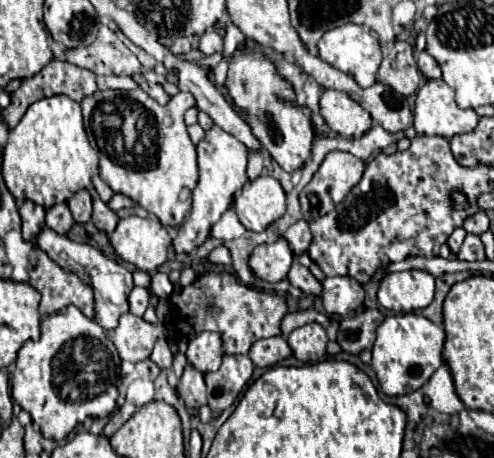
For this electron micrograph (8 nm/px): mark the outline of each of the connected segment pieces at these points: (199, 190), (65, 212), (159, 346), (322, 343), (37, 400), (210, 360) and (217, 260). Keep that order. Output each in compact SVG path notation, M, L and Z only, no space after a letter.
M213 126L203 142L197 144L197 156L199 156L199 182L193 190L193 206L181 228L177 230L177 236L173 238L173 252L193 256L195 250L209 238L211 226L221 218L221 214L229 208L229 202L233 194L247 182L245 168L247 168L247 148L241 144L235 136L221 130L219 126Z
M55 204L55 208L49 208L45 224L47 224L47 228L55 230L57 234L67 234L69 228L73 226L73 216L71 216L67 204Z
M155 342L155 348L153 348L153 352L151 352L149 358L151 358L161 370L171 368L171 364L173 364L173 352L171 352L171 348L169 348L167 342Z
M317 322L305 324L301 328L295 328L289 338L287 338L293 356L301 362L319 362L325 356L325 348L327 348L327 334L323 330L323 326L319 326Z
M67 306L41 322L41 338L37 342L27 340L27 344L21 346L11 374L11 396L25 412L31 414L45 438L63 440L85 418L107 418L113 412L117 402L119 366L119 352L115 344L111 344L107 332L95 320L83 316L79 308Z
M201 332L189 342L185 356L187 356L187 364L203 374L219 370L223 358L221 336L217 332Z
M219 246L219 248L215 248L211 254L209 254L209 260L213 262L213 264L229 264L231 262L231 252L225 248L225 246Z

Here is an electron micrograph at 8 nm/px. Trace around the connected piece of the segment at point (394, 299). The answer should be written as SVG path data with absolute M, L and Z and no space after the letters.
M393 272L379 284L379 304L395 314L423 310L431 304L435 292L435 278L429 272Z

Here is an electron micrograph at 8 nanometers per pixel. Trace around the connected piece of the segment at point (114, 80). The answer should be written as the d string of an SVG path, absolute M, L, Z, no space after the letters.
M107 76L107 86L109 88L121 88L121 90L139 88L139 84L129 76Z

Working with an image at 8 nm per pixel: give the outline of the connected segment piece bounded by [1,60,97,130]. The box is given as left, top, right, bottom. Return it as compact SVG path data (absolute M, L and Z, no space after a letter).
M51 60L37 76L27 78L27 80L21 80L19 90L11 92L11 104L1 110L1 118L3 118L3 122L7 124L7 128L13 130L13 128L17 126L17 122L23 118L25 110L27 110L33 102L37 102L37 100L41 100L41 98L49 98L49 96L53 96L53 94L65 94L65 96L69 96L71 100L81 102L83 96L87 96L87 94L91 94L91 92L95 92L95 90L97 90L95 74L91 74L91 72L79 68L79 66L73 66L73 64L69 64L69 62Z

